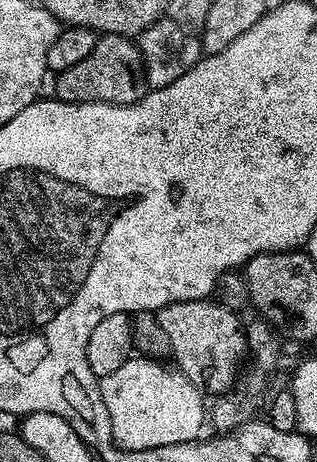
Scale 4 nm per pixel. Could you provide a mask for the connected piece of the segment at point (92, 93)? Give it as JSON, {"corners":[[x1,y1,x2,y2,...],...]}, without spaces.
{"corners":[[115,33,99,36,96,47,92,47,82,62,68,67,68,71,57,74,55,98,80,103,108,103,109,105,131,105,148,92,146,72,142,69,142,52,131,38]]}

